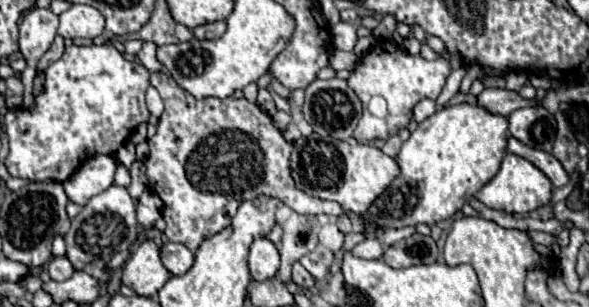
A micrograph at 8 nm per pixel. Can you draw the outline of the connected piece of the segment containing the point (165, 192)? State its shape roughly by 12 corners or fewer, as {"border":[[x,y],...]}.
{"border":[[168,72],[148,140],[164,234],[192,252],[244,200],[342,216],[296,188],[292,144],[246,98]]}

